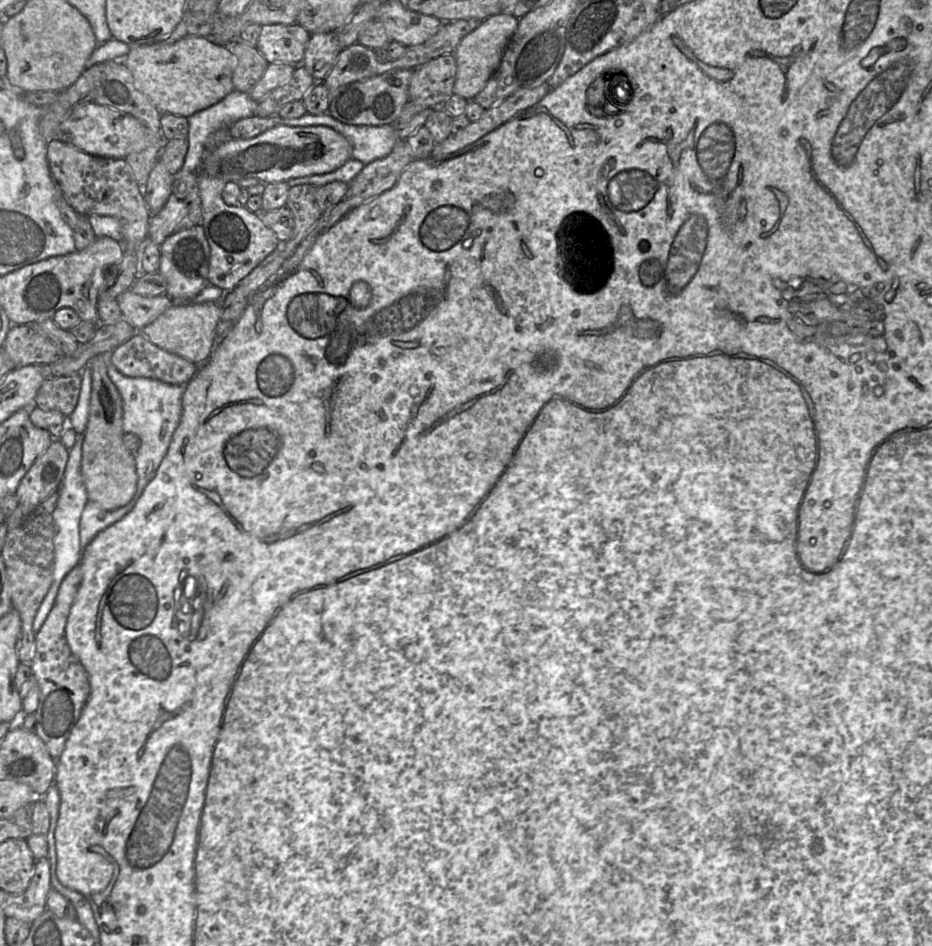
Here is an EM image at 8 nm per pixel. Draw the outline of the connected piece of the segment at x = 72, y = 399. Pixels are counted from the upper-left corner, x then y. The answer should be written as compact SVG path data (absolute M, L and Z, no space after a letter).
M80 373L46 378L35 396L35 405L43 410L58 410L66 417L74 411L81 389Z

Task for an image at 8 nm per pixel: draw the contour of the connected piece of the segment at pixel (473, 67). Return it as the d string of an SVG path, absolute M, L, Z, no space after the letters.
M501 12L482 21L475 30L461 40L453 53L457 63L457 74L453 87L454 95L466 100L473 100L485 87L498 69L504 50L517 30L518 24L519 19L510 12Z

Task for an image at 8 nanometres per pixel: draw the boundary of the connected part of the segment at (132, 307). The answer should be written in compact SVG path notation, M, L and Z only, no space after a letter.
M130 289L121 293L116 301L123 314L123 319L139 332L173 306L173 300L167 294L143 297Z

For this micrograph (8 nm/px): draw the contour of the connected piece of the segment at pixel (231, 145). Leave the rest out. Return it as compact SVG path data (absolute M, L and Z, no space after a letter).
M283 126L273 128L250 139L232 138L205 151L200 170L225 182L256 178L261 183L276 183L311 175L329 173L352 157L352 146L340 133L325 126Z

